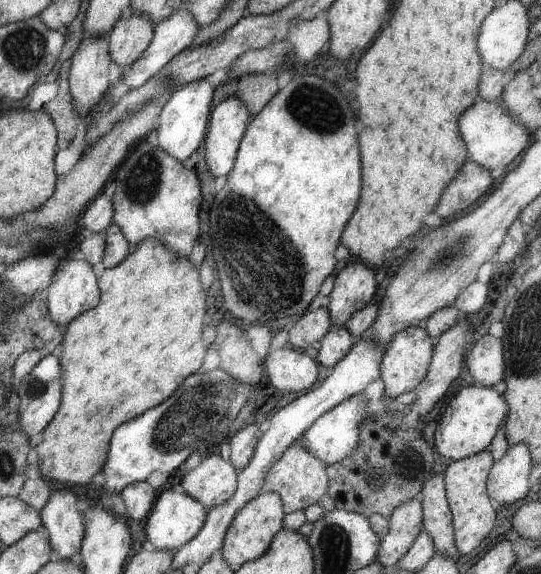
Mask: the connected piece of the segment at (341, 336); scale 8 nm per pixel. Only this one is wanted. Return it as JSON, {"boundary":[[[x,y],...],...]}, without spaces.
{"boundary":[[[342,327],[339,330],[329,330],[326,336],[321,338],[320,342],[322,346],[319,349],[318,360],[328,368],[336,367],[349,354],[355,343],[351,332],[346,327]]]}

